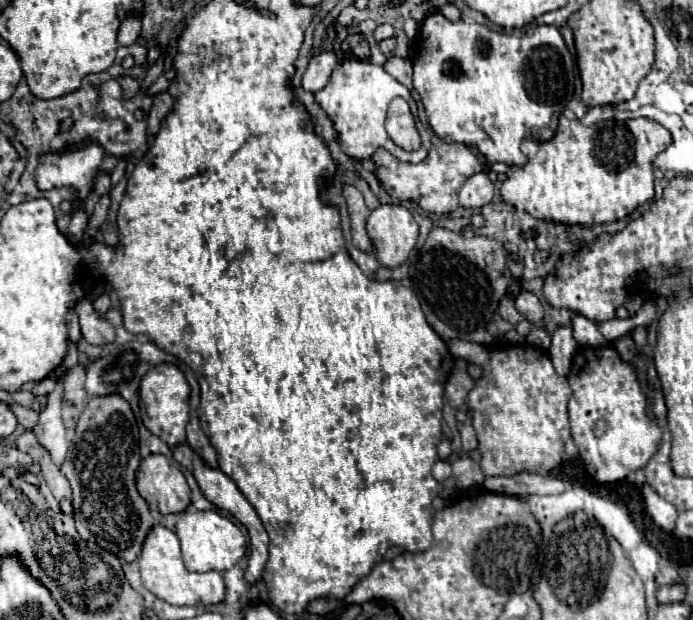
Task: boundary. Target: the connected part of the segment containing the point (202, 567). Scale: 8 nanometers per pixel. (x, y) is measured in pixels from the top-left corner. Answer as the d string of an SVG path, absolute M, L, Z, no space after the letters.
M189 510L177 522L177 536L181 540L183 562L189 572L225 572L245 556L245 536L241 530L219 512Z

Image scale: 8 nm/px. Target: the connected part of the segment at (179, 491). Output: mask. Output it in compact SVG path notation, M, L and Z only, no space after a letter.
M149 454L137 470L137 492L161 514L183 512L191 504L191 490L183 472L161 454Z

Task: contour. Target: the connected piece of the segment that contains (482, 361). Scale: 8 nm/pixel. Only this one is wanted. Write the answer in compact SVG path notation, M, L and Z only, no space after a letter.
M455 340L447 344L455 358L465 358L471 364L483 368L483 376L475 382L467 396L467 406L473 410L473 426L479 440L481 470L485 476L511 476L521 470L535 474L549 474L563 460L563 448L569 434L569 414L567 402L571 398L571 386L567 378L559 376L549 360L549 356L535 348L483 348L473 342Z

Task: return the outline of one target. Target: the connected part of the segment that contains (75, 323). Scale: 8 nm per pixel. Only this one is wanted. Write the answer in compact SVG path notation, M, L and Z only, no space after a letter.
M73 310L67 314L67 328L69 328L69 340L77 344L81 338L81 331L78 316Z

